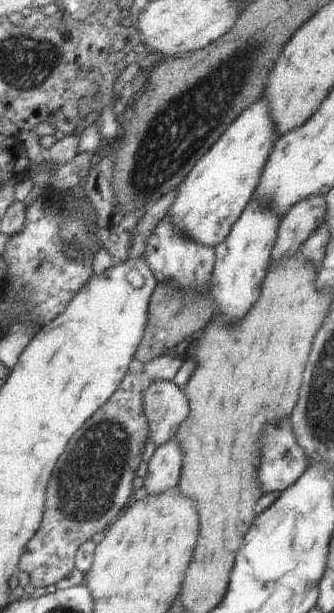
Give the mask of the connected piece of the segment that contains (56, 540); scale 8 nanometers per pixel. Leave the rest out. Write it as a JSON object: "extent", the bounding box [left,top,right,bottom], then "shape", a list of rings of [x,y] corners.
{"extent":[18,355,182,588],"shape":[[[164,355],[146,363],[135,359],[114,397],[70,440],[66,453],[54,470],[53,478],[50,478],[50,490],[46,494],[46,518],[42,522],[42,530],[39,529],[30,540],[18,564],[18,570],[28,573],[35,588],[57,586],[69,577],[76,569],[76,556],[80,546],[92,540],[98,532],[105,533],[106,528],[124,512],[124,508],[130,506],[130,498],[134,494],[132,482],[137,477],[136,470],[143,460],[146,442],[151,436],[149,420],[143,406],[144,392],[157,379],[172,381],[182,368],[182,363],[182,360],[174,356]]]}

